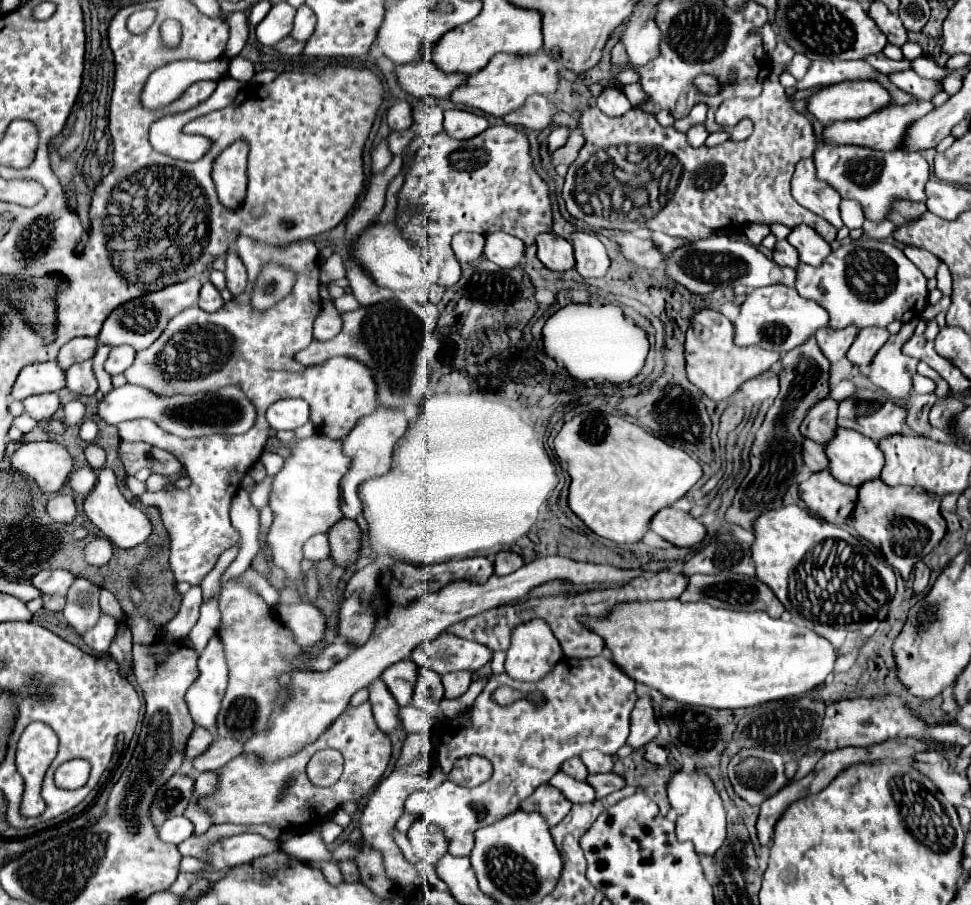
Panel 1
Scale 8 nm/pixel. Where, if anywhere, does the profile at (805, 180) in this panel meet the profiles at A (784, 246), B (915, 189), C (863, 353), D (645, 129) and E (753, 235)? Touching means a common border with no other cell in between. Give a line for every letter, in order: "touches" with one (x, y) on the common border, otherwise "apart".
A: apart
B: touches (823, 180)
C: apart
D: touches (804, 205)
E: apart

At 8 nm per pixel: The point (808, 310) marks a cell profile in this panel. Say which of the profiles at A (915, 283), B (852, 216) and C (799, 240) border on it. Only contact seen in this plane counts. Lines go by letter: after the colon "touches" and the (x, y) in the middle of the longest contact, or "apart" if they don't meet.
A: touches (815, 301)
B: apart
C: apart

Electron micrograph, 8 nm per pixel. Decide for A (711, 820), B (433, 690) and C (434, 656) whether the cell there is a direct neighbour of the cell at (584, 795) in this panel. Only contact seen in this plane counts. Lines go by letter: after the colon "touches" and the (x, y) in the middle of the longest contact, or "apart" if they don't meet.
A: apart
B: apart
C: apart

